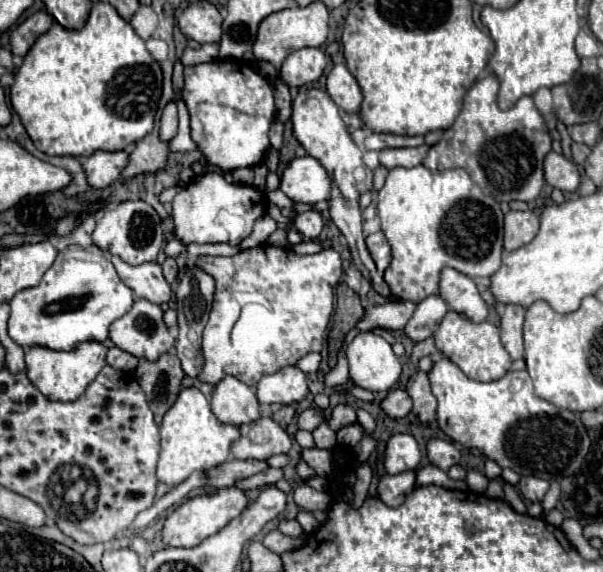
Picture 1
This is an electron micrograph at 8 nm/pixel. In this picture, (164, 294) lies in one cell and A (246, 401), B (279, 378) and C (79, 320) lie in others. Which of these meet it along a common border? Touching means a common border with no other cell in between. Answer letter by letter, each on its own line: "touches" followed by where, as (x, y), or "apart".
A: apart
B: apart
C: touches (120, 277)

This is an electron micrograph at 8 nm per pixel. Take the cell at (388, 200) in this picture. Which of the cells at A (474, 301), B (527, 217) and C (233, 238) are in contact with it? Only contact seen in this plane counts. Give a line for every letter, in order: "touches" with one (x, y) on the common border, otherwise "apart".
A: touches (454, 269)
B: touches (503, 233)
C: apart

